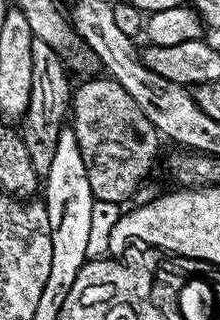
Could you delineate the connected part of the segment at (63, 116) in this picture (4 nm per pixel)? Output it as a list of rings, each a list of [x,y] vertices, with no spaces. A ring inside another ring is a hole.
[[[35,38],[32,44],[32,96],[20,126],[20,133],[26,141],[28,156],[32,156],[32,164],[42,176],[46,175],[52,164],[56,142],[67,125],[68,111],[72,106],[72,82],[70,86],[70,78],[66,75],[66,66],[62,62],[63,55],[50,48],[44,40]]]

